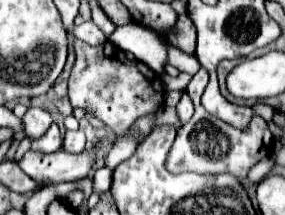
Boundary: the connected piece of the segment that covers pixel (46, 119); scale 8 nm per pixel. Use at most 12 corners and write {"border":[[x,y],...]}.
{"border":[[28,107],[22,117],[26,135],[38,139],[52,125],[50,113]]}

